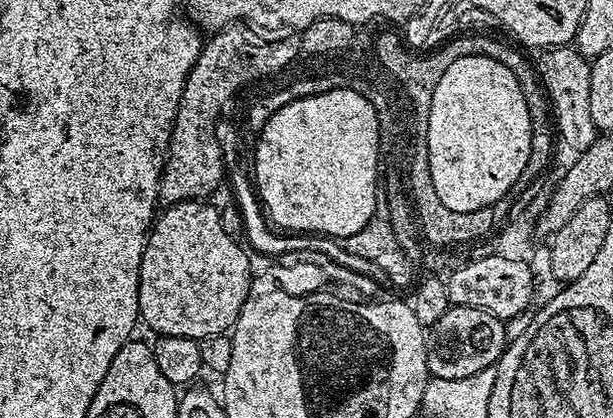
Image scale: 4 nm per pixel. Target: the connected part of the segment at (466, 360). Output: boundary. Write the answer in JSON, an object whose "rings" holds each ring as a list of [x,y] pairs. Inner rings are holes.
{"rings":[[[452,305],[434,325],[429,326],[426,360],[433,378],[460,380],[482,369],[494,367],[507,346],[508,327],[503,320],[486,310]]]}

